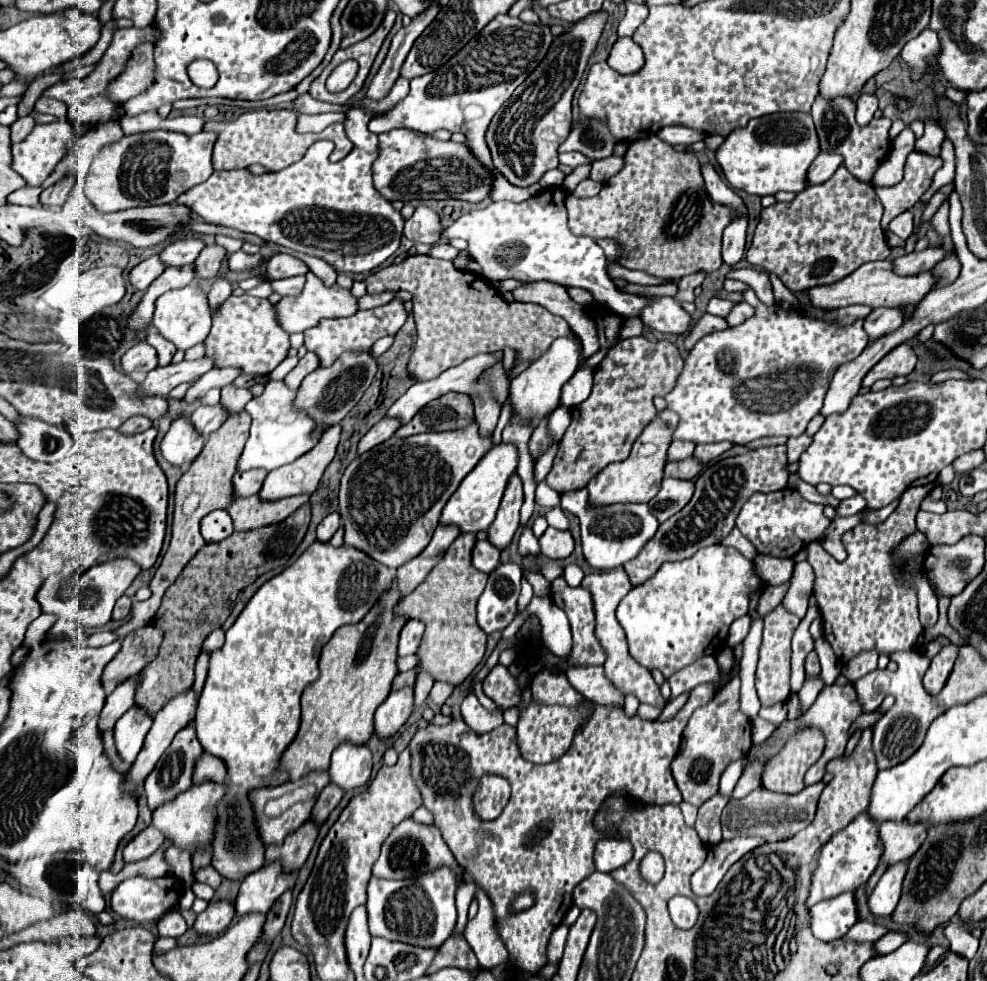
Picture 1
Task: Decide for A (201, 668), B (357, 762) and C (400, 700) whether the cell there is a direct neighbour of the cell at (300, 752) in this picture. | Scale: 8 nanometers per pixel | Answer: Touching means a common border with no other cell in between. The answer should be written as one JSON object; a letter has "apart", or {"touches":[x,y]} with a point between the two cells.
{"A":"apart","B":{"touches":[342,743]},"C":{"touches":[377,708]}}

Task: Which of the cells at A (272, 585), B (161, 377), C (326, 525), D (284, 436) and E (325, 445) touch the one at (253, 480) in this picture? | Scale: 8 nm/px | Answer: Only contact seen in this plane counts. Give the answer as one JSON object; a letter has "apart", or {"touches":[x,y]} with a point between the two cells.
{"A":"apart","B":"apart","C":"apart","D":{"touches":[253,468]},"E":{"touches":[263,482]}}

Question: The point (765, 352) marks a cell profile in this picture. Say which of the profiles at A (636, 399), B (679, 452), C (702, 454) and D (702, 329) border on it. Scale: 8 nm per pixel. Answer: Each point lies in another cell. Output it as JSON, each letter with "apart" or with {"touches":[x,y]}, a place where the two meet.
{"A":{"touches":[677,378]},"B":{"touches":[685,440]},"C":{"touches":[716,441]},"D":{"touches":[706,335]}}

